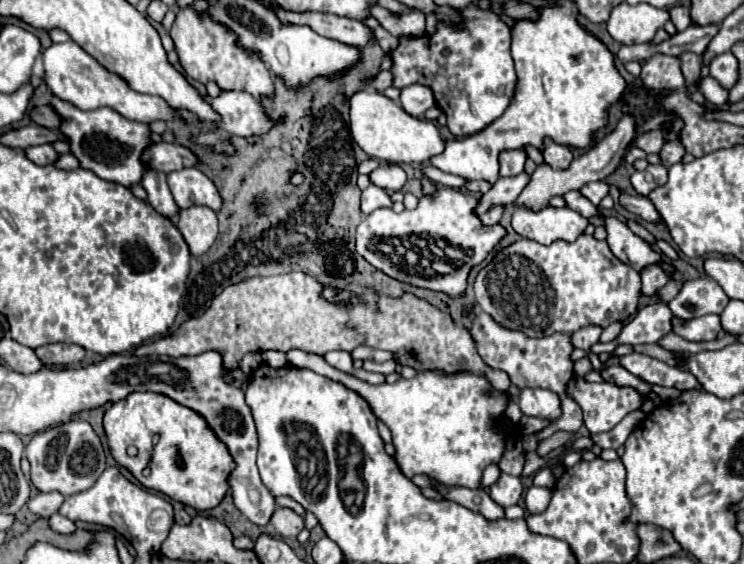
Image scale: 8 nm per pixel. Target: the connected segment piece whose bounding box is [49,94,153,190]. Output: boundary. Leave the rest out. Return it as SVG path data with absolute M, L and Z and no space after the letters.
M51 94L51 98L49 98L49 106L61 118L59 132L65 136L65 140L71 148L71 154L79 160L81 168L91 170L99 178L121 184L129 190L135 184L141 184L143 174L149 170L149 166L145 166L141 154L145 148L149 148L153 144L149 124L129 122L127 118L121 118L121 114L117 114L115 110L109 110L109 108L97 108L91 112L83 112L77 106L73 106L71 102L57 98L55 94Z

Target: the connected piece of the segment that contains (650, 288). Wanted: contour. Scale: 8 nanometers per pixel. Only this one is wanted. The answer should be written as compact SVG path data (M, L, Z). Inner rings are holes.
M649 266L643 274L641 274L641 282L643 282L643 294L645 296L657 296L657 290L661 290L667 284L667 276L659 266Z

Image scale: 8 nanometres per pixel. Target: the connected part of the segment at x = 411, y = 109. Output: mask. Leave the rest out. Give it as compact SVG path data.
M413 84L413 86L407 86L401 90L399 104L407 114L411 114L415 118L423 118L425 110L435 106L435 100L433 100L433 94L429 88L425 88L421 84Z

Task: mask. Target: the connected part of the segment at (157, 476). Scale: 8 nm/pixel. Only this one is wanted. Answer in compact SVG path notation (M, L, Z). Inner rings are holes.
M157 392L129 394L129 398L115 402L105 412L103 426L111 456L145 488L157 490L199 512L219 506L229 492L229 474L235 470L231 452L199 412L173 398ZM147 464L151 464L149 472L145 472Z

